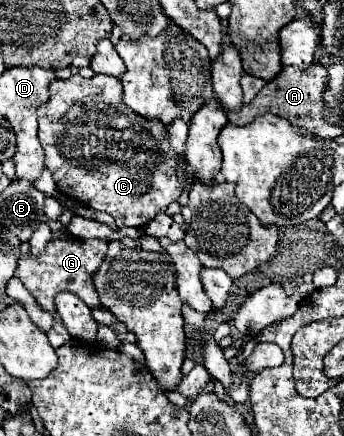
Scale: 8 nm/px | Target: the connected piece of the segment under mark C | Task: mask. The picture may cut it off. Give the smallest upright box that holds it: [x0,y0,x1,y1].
[37,74,183,228]

